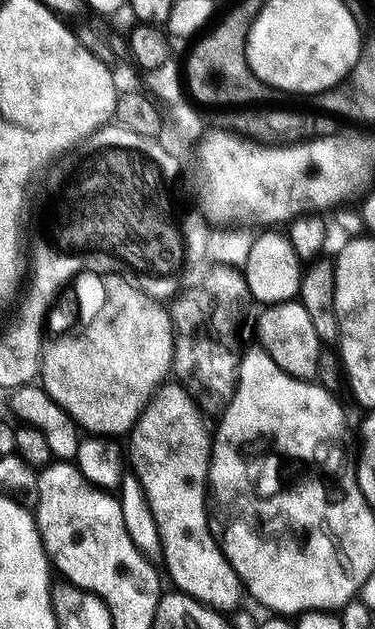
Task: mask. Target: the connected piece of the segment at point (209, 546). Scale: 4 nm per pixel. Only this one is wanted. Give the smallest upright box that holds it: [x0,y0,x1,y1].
[129,384,245,612]

